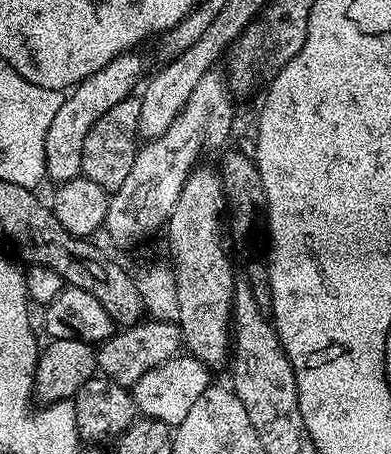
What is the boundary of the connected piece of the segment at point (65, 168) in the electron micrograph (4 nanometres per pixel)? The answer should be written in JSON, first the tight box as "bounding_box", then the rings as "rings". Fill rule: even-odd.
{"bounding_box":[44,52,142,184],"rings":[[[138,52],[117,54],[112,61],[100,68],[100,72],[92,72],[63,97],[52,125],[48,128],[48,136],[44,136],[44,160],[46,161],[46,178],[61,184],[70,178],[77,178],[82,172],[82,149],[84,136],[92,132],[92,124],[108,112],[108,108],[116,108],[120,100],[131,97],[135,93],[134,85],[142,78],[142,58]]]}

